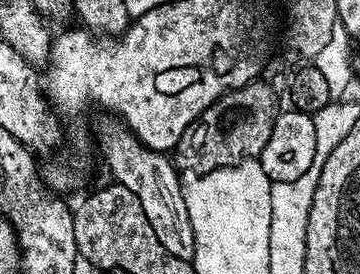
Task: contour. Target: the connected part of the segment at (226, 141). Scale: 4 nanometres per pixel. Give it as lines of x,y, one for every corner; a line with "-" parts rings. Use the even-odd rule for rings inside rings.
255,80
247,86
227,90
183,132
172,151
172,161
179,171
191,170
189,173
194,176
207,174
257,159
264,152
264,144
268,144
268,136
272,136
274,122
278,119
280,105
273,88
262,81

